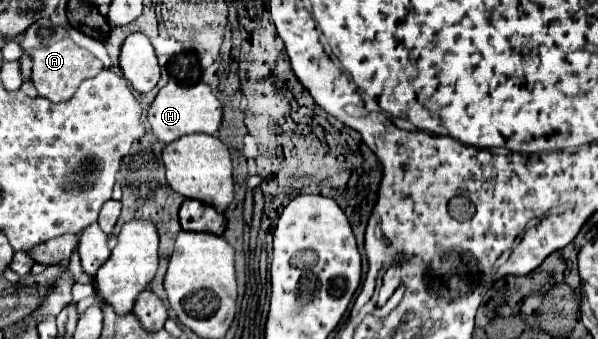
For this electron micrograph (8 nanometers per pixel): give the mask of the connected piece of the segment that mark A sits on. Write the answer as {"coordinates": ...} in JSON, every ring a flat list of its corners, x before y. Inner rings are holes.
{"coordinates":[[43,18,41,22,35,22,33,26,29,26,21,48,27,50,29,56,33,58,31,80,35,84,39,96,43,96,51,102,63,102,63,100,71,98,73,92,77,90,77,86,85,78,93,78,103,70,103,62,97,56,93,56,89,50,77,46,71,40,69,32,63,26,53,24,49,18]]}

